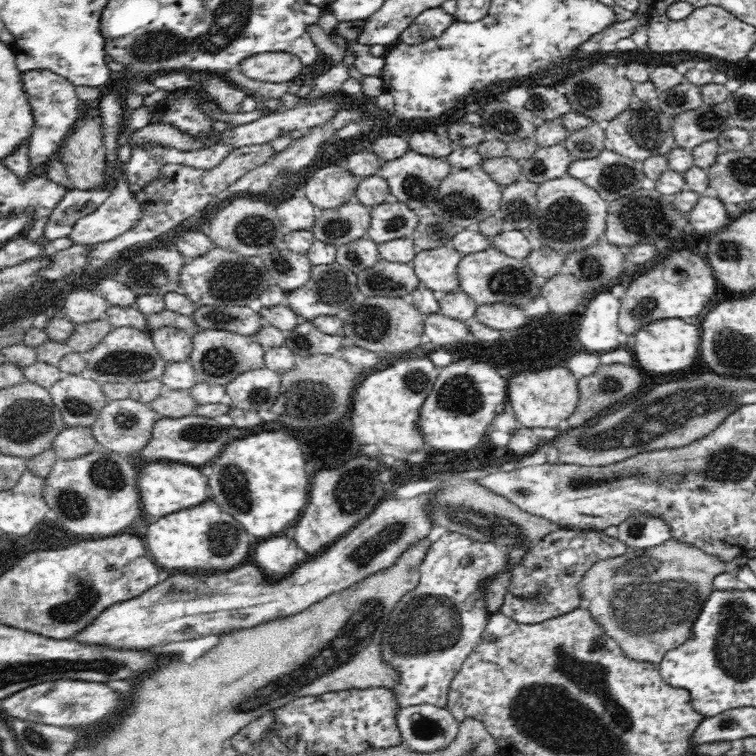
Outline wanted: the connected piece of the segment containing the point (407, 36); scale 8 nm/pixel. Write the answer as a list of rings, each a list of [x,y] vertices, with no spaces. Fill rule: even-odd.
[[[442,7],[429,8],[421,12],[406,30],[400,34],[400,41],[406,44],[422,44],[424,40],[438,38],[455,18]]]

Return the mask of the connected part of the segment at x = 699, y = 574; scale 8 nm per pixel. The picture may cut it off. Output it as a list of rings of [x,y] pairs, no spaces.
[[[671,539],[653,548],[628,550],[622,556],[597,562],[584,574],[578,589],[582,595],[582,604],[592,613],[596,623],[604,628],[606,635],[622,647],[630,660],[654,664],[659,663],[668,651],[678,648],[678,645],[693,637],[691,626],[713,591],[713,578],[725,572],[736,572],[739,566],[747,565],[748,559],[744,554],[724,562],[690,544]]]

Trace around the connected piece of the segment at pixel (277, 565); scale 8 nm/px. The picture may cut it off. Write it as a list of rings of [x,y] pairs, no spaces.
[[[291,531],[284,532],[286,534],[280,533],[280,536],[264,540],[254,550],[254,558],[258,560],[256,565],[262,569],[262,573],[268,579],[284,578],[298,564],[302,564],[309,559],[309,556],[302,552],[302,549],[299,549]]]

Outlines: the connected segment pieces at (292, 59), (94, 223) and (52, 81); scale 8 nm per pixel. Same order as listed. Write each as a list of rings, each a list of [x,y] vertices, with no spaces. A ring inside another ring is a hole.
[[[290,52],[254,54],[238,66],[244,76],[262,82],[288,82],[296,79],[302,67],[301,59]]]
[[[119,169],[114,178],[111,196],[106,202],[98,205],[98,208],[95,208],[94,212],[77,220],[68,237],[72,241],[72,245],[78,246],[80,246],[80,244],[96,244],[115,239],[127,230],[133,229],[133,226],[141,221],[141,212],[142,207],[140,203],[133,198],[133,193],[130,187],[128,187],[126,173]]]
[[[28,70],[22,74],[22,79],[23,90],[28,94],[34,116],[34,128],[30,136],[29,174],[44,174],[45,164],[50,159],[58,158],[62,141],[84,114],[85,107],[74,91],[75,86],[51,70]]]

